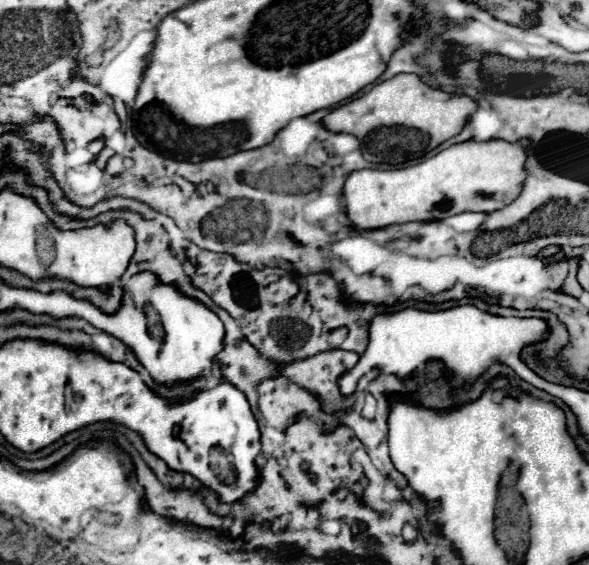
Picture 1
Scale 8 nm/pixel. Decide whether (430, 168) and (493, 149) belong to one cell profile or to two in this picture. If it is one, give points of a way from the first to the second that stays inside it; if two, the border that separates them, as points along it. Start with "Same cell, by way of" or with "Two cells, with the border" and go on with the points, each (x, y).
Same cell, by way of (462, 170)

